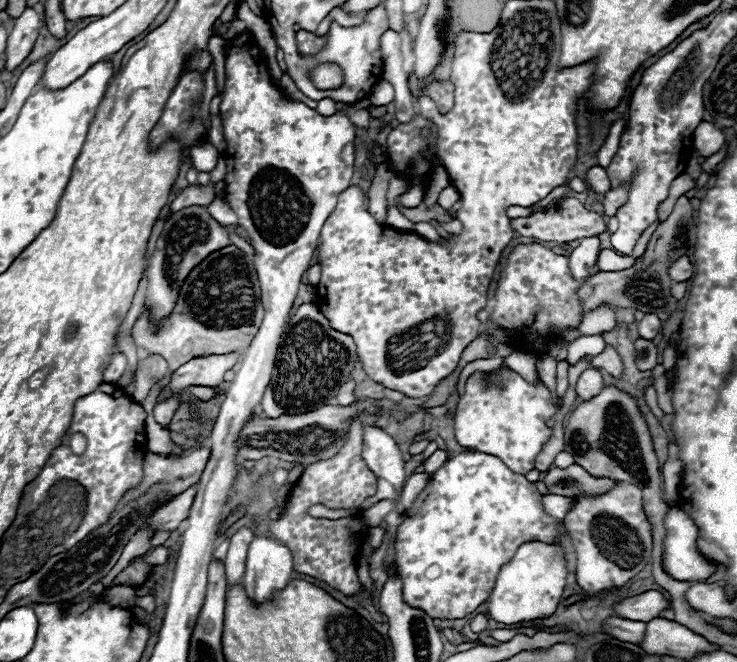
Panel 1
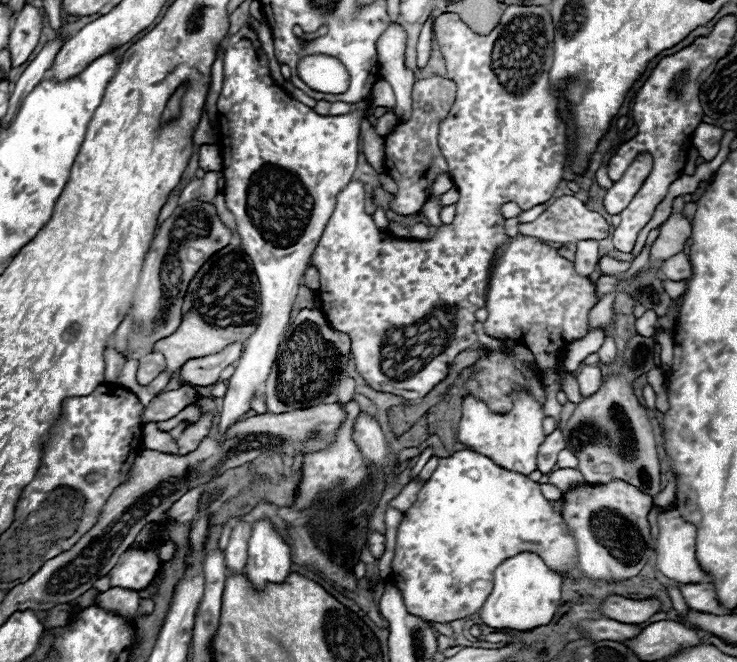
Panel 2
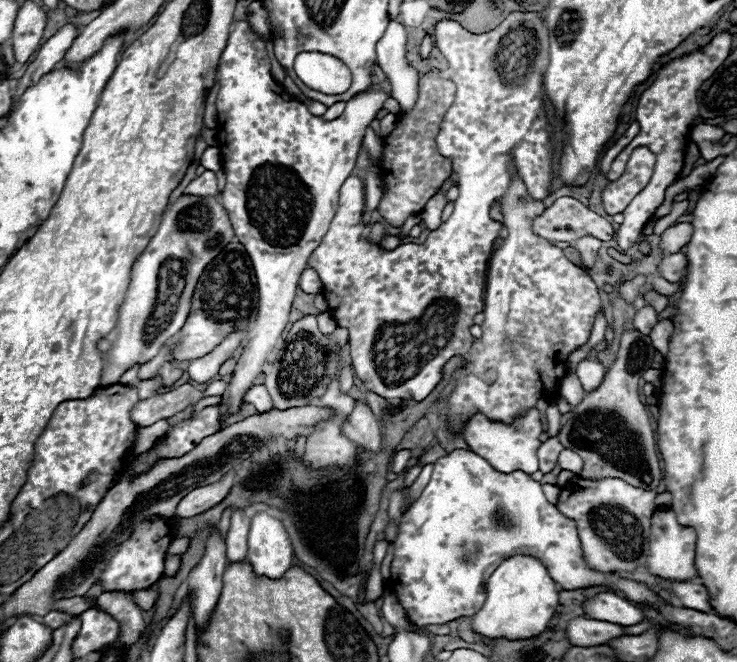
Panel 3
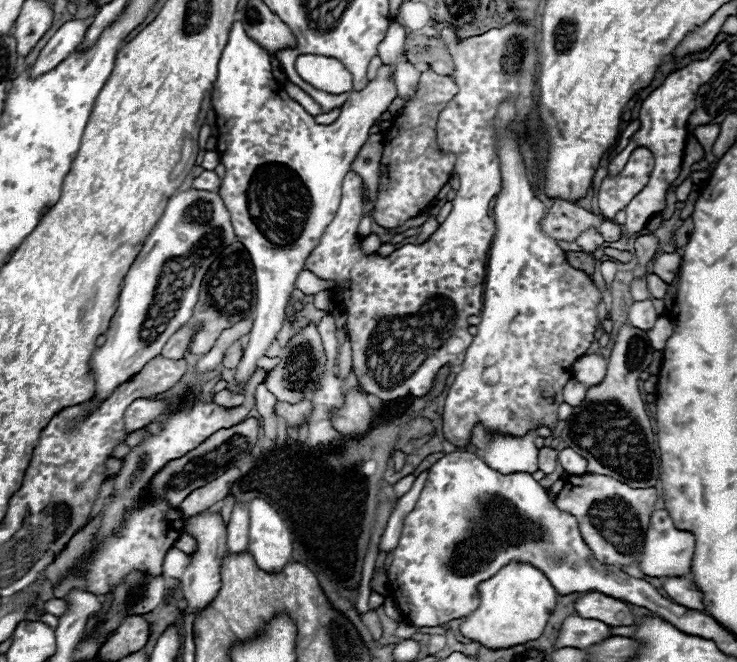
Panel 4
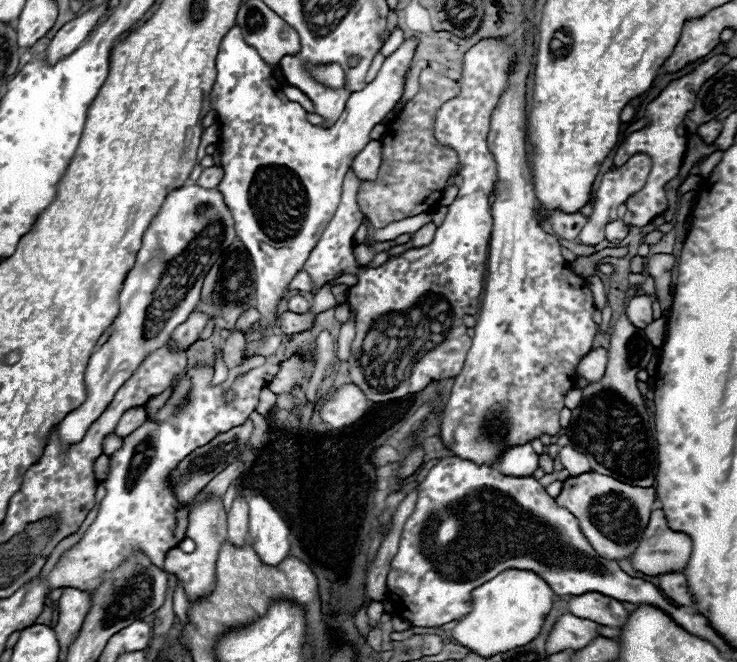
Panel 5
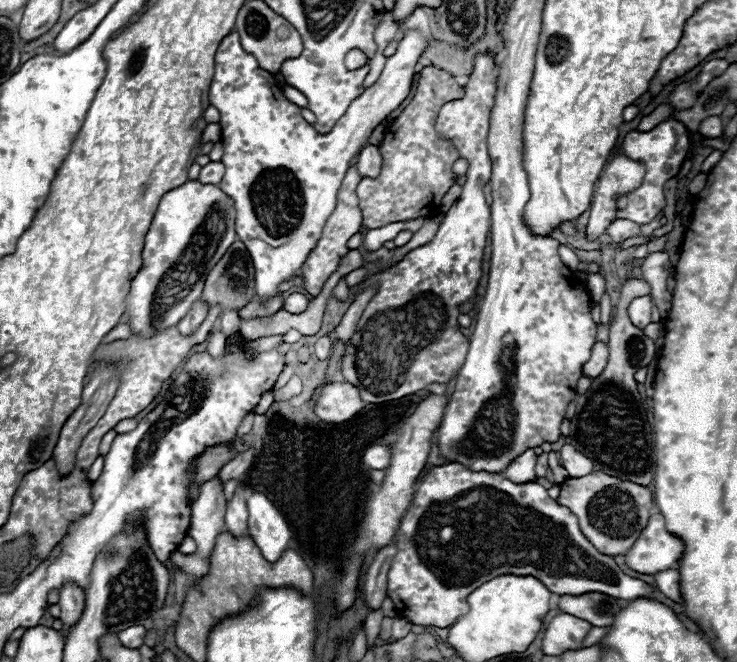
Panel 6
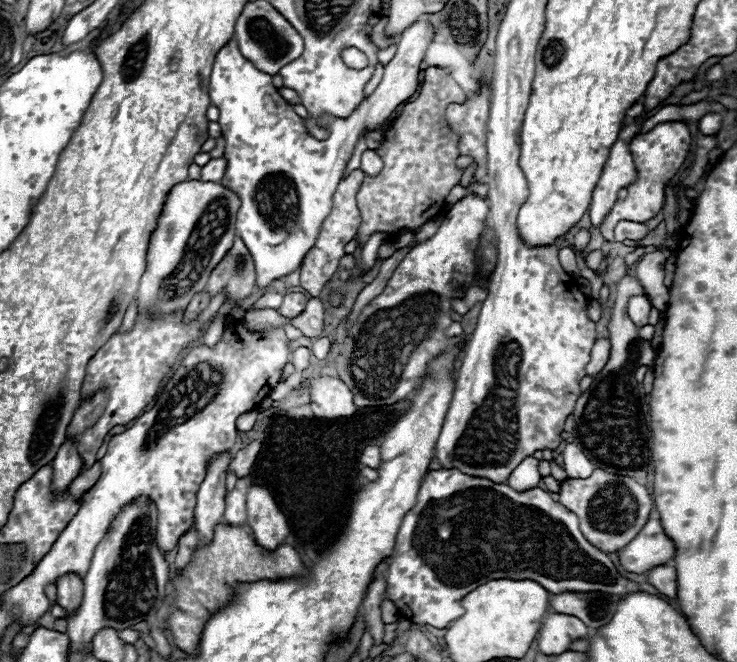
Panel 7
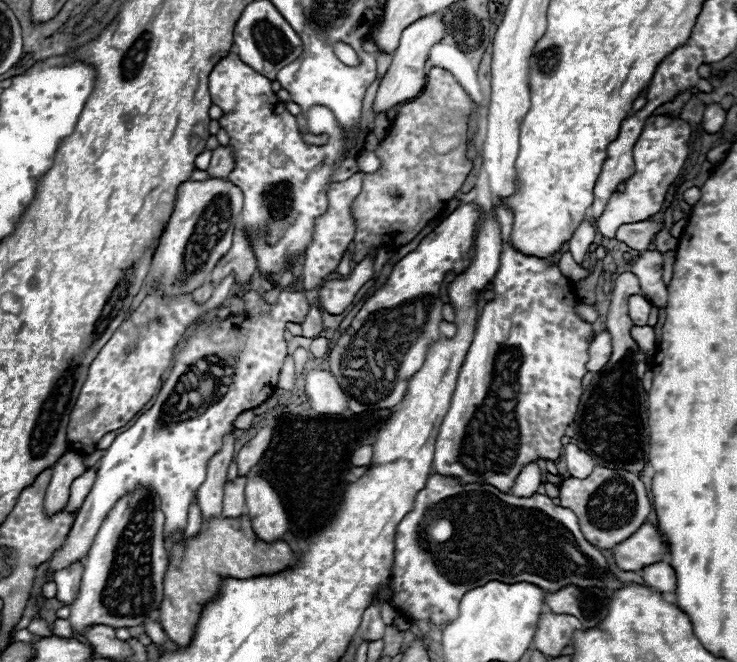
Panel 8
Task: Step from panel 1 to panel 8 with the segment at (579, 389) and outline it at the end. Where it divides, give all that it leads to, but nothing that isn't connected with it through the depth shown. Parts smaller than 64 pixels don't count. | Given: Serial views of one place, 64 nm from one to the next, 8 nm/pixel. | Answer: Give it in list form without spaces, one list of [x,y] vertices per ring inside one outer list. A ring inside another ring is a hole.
[[[602,330],[590,342],[586,370],[588,372],[598,372],[600,368],[604,368],[604,364],[610,360],[610,356],[612,356],[612,338],[610,338],[608,330]]]

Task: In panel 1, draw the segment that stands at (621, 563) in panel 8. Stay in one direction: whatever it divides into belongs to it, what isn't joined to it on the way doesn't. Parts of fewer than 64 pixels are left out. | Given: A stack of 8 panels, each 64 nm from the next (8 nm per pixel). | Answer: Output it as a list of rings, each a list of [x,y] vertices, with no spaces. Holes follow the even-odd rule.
[[[672,508],[664,518],[664,526],[666,538],[664,538],[662,568],[672,578],[696,582],[716,572],[716,566],[706,562],[706,558],[698,552],[696,546],[698,526],[686,512],[682,512],[680,508]]]

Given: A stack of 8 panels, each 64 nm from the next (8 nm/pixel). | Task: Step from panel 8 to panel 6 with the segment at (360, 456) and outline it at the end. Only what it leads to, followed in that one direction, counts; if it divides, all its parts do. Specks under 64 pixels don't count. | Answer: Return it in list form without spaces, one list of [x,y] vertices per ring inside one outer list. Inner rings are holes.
[[[370,446],[370,448],[364,452],[362,462],[364,462],[368,468],[384,470],[384,468],[388,466],[388,448],[386,448],[386,446]]]

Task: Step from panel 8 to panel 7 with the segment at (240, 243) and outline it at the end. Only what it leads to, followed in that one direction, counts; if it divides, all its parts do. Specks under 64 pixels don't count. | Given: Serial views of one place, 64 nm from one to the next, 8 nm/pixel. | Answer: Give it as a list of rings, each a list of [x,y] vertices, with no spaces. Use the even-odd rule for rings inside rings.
[[[236,236],[234,246],[228,250],[224,260],[220,260],[220,264],[212,270],[206,290],[210,296],[214,296],[222,288],[226,288],[228,300],[240,302],[252,294],[254,280],[256,280],[256,270],[250,250],[242,242],[242,238]]]

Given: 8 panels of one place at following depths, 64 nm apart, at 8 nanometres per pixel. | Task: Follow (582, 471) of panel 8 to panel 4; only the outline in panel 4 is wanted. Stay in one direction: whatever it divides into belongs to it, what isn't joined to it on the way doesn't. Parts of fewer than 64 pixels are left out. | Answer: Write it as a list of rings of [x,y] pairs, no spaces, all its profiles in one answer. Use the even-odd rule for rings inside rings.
[[[564,448],[560,454],[558,454],[558,462],[562,464],[562,468],[568,472],[568,474],[574,474],[574,476],[580,476],[580,474],[586,474],[586,460],[576,454],[572,448]]]

